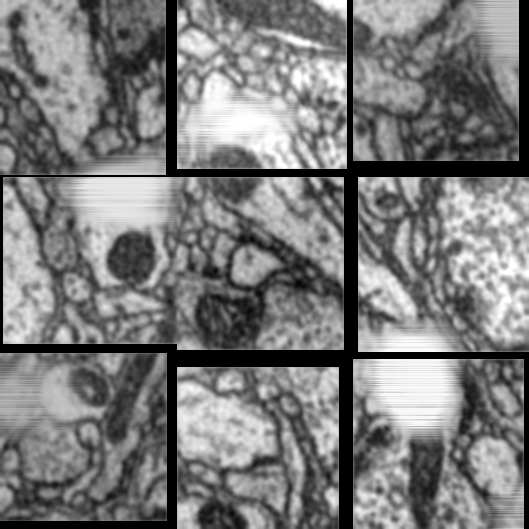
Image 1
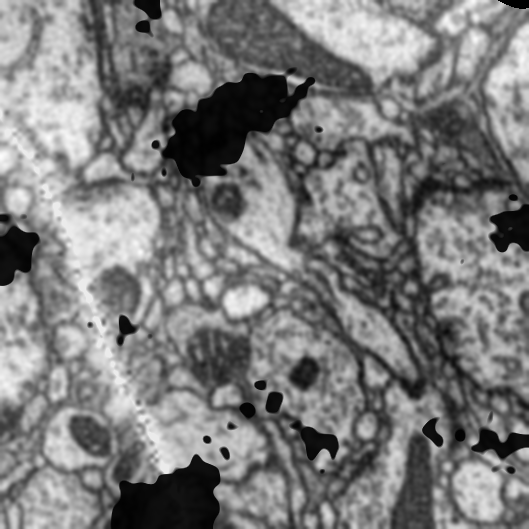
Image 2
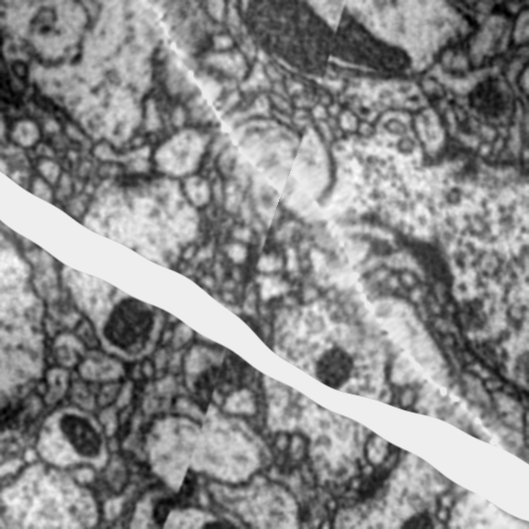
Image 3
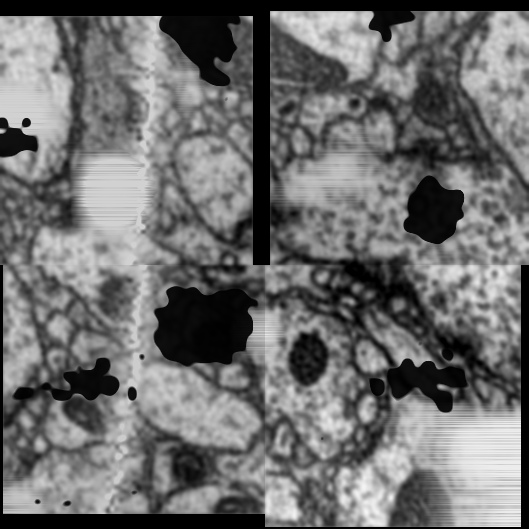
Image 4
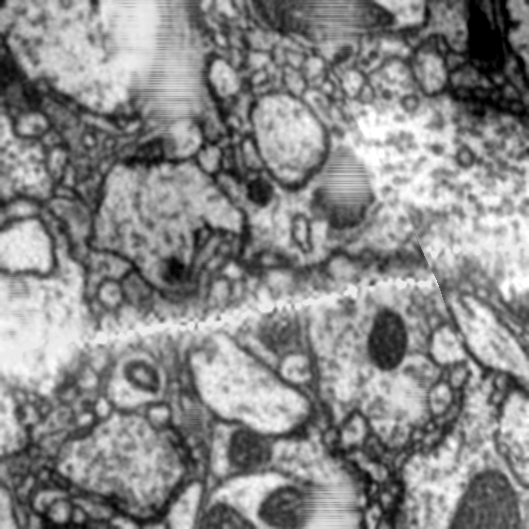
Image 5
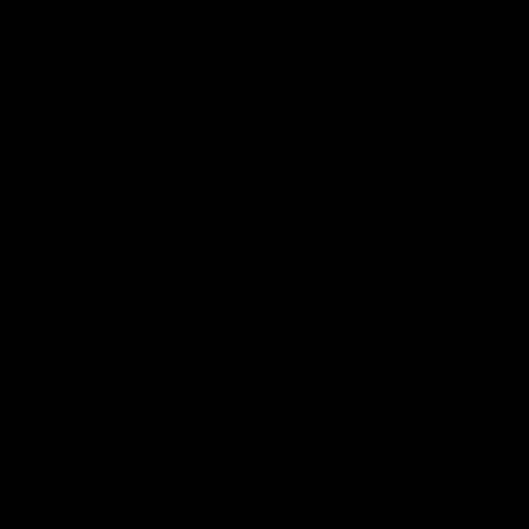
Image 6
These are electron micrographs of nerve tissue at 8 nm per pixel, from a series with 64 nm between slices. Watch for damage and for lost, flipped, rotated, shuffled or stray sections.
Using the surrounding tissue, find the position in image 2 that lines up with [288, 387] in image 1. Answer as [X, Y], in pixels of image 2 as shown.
[288, 403]

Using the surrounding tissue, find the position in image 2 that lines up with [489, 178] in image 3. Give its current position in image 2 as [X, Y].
[448, 196]

